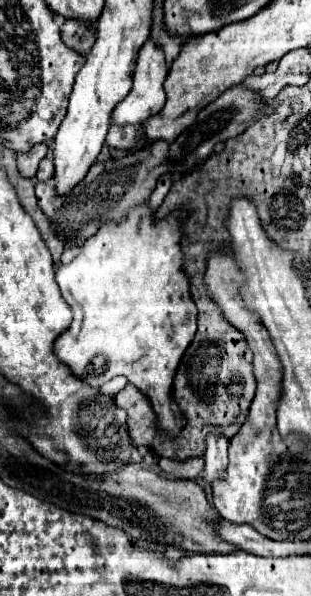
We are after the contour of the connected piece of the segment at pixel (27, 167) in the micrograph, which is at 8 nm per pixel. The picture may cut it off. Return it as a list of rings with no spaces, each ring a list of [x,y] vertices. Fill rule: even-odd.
[[[39,143],[39,145],[35,145],[31,151],[19,153],[19,155],[17,155],[19,173],[21,173],[23,177],[35,177],[37,165],[39,165],[39,161],[41,161],[45,155],[47,155],[47,143]]]

